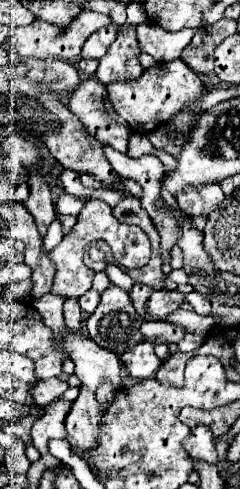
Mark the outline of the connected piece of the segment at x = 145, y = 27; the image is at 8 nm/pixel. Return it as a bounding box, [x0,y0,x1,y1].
[136,23,198,63]

